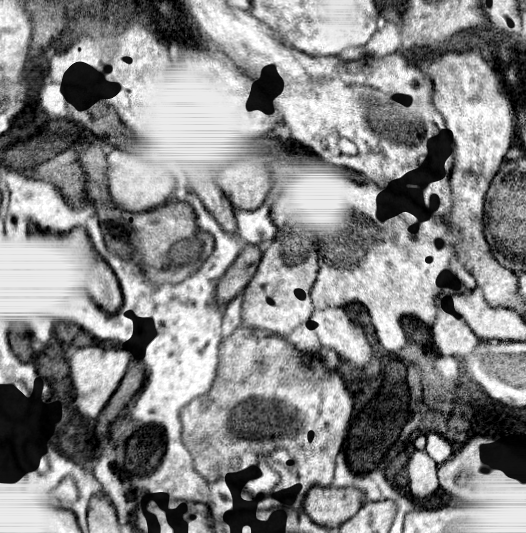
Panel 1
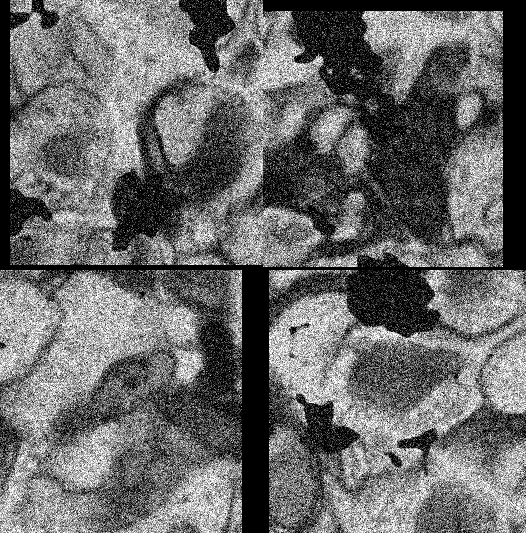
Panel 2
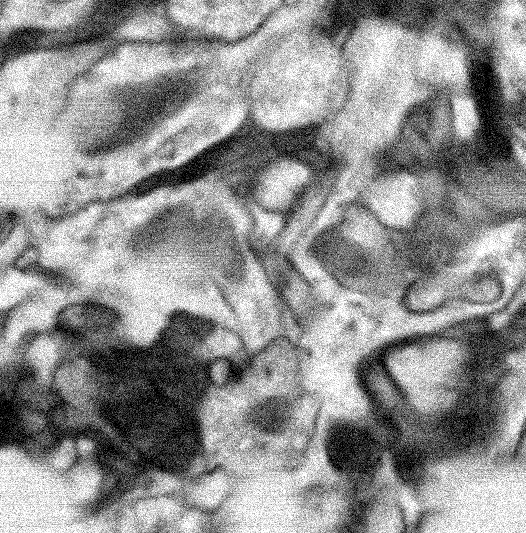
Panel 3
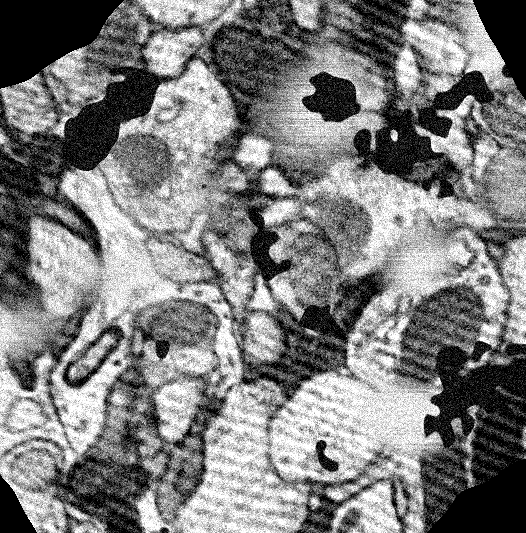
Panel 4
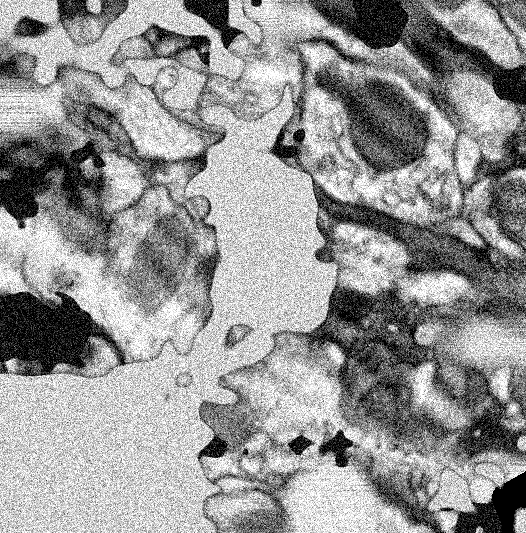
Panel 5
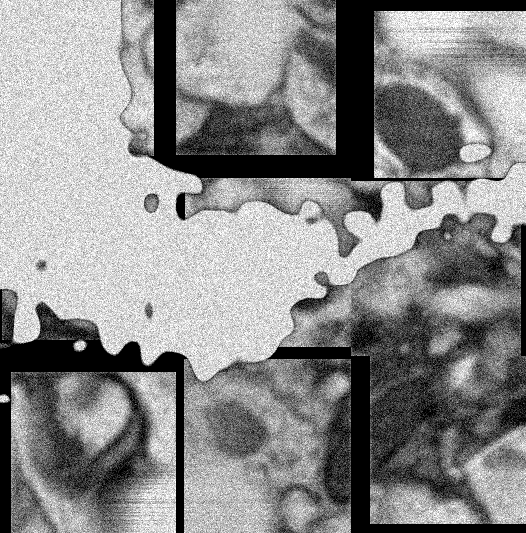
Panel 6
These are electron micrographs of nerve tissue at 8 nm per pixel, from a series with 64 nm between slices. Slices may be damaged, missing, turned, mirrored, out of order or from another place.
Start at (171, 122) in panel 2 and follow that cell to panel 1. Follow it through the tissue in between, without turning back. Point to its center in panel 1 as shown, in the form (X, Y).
(97, 375)

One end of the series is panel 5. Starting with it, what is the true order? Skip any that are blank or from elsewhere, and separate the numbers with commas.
5, 6, 4, 2, 3, 1

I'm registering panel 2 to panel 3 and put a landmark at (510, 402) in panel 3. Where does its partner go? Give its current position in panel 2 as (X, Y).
(246, 150)

